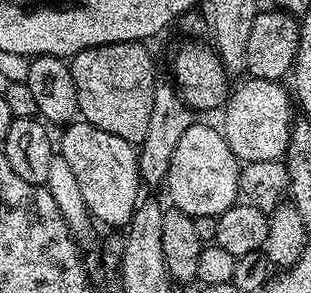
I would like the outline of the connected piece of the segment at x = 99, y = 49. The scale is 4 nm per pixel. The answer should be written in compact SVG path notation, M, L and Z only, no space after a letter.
M113 42L81 50L69 59L79 115L96 128L135 144L148 136L156 85L154 58L144 47L142 42Z

